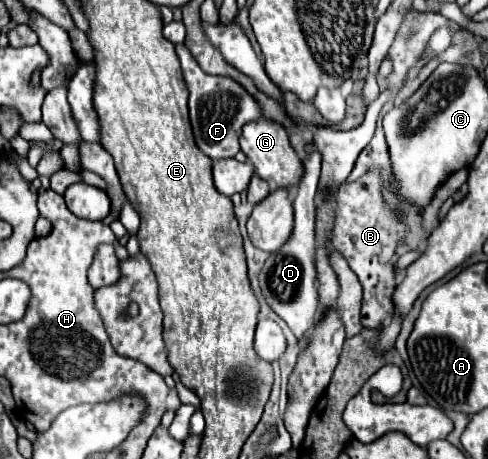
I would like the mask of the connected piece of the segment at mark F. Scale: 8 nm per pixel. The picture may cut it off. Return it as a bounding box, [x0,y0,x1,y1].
[176,45,262,161]

